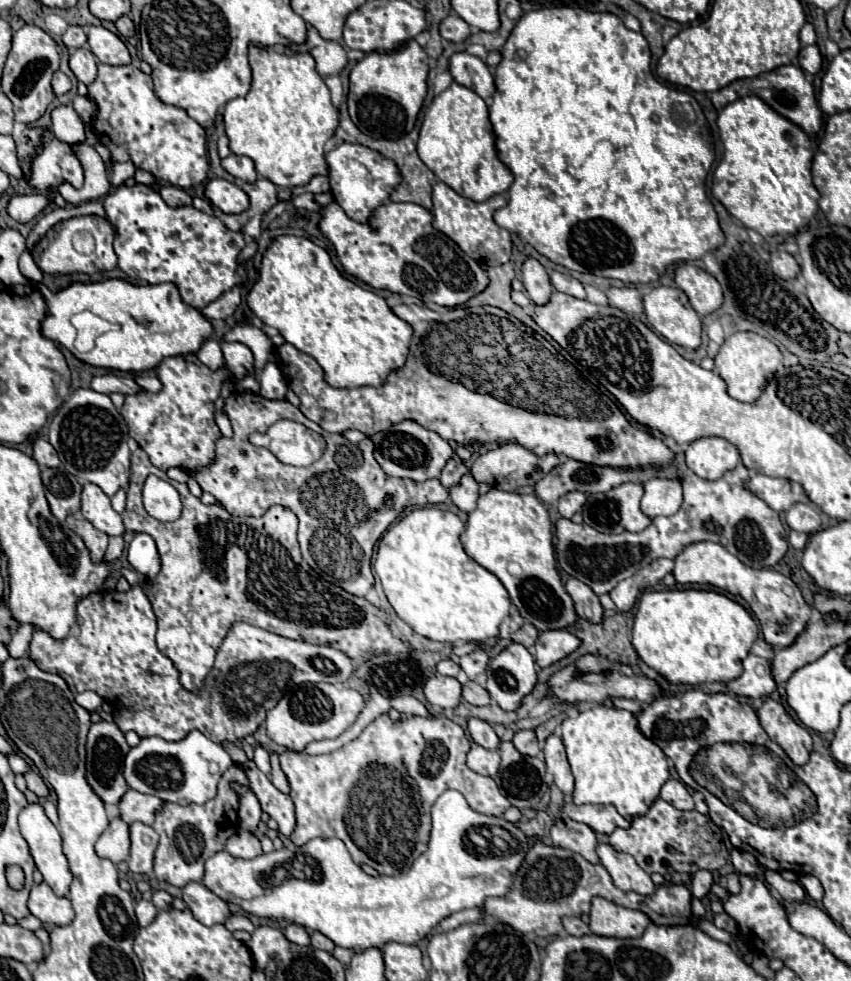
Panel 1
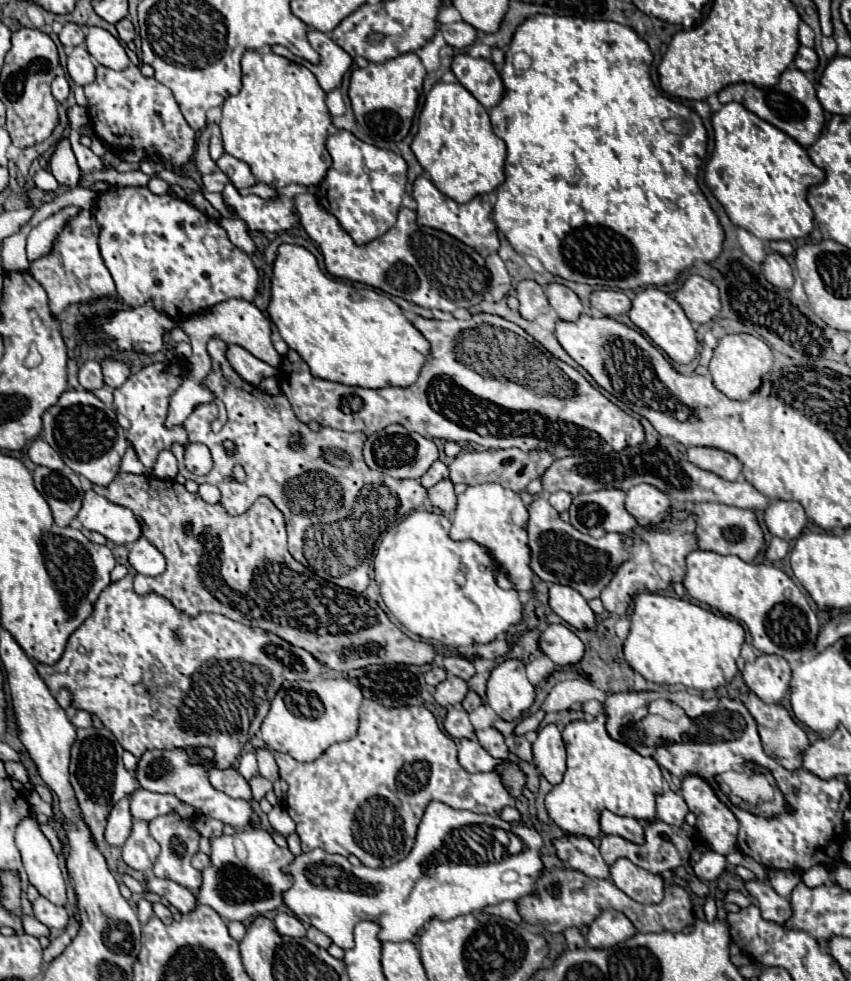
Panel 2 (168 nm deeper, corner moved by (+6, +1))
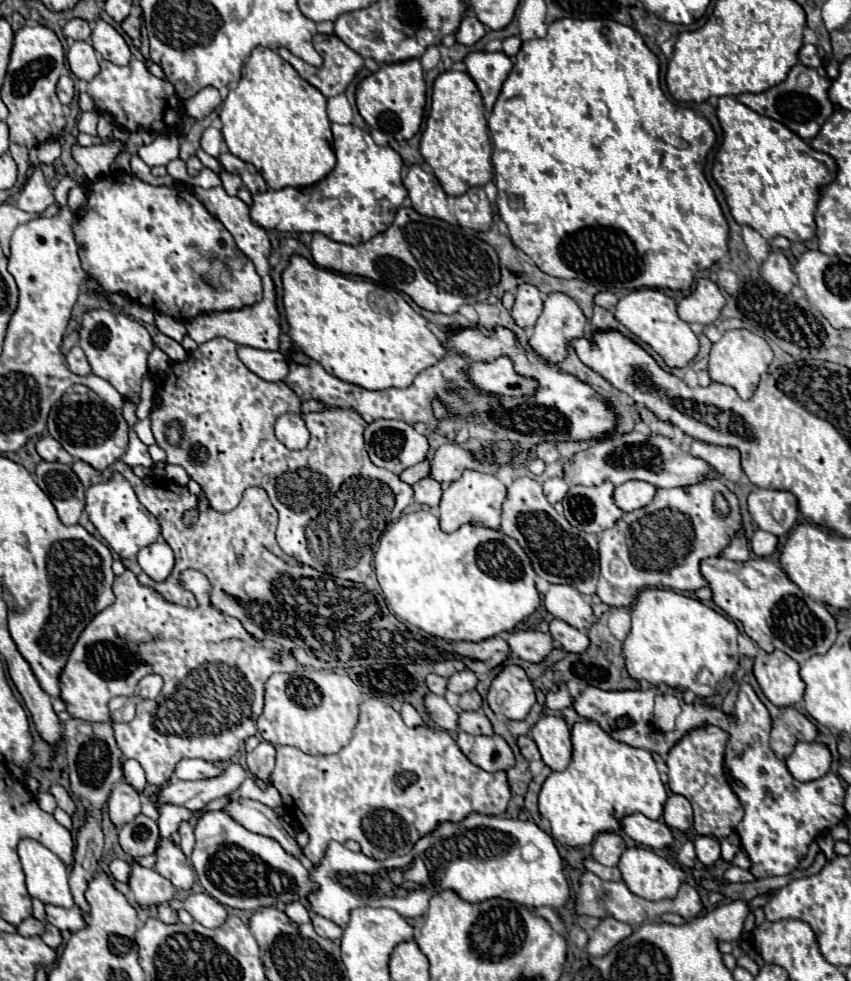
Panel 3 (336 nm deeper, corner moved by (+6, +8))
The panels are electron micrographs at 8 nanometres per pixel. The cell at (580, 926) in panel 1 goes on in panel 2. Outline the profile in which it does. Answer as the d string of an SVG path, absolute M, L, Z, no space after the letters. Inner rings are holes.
M567 928L565 932L565 938L567 938L567 944L571 946L571 948L583 948L585 944L587 944L587 940L585 940L585 936L579 932L579 928Z

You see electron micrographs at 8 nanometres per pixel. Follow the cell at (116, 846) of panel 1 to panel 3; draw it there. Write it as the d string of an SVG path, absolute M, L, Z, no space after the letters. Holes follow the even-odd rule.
M127 781L117 783L109 795L109 817L115 823L115 827L123 827L139 813L141 813L141 801L137 791Z

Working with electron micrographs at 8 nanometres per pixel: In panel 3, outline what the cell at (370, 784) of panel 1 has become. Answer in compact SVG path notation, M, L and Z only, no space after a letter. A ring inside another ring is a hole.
M367 699L367 701L361 703L359 709L361 709L359 721L357 721L357 725L355 725L355 731L353 731L353 737L351 737L349 745L345 745L345 747L343 747L339 753L335 753L335 755L307 755L307 753L303 753L303 751L297 749L297 747L277 745L277 765L275 765L273 773L271 773L271 785L279 791L279 795L281 795L281 799L283 799L283 805L285 805L285 809L289 811L289 815L291 815L293 819L297 819L297 821L301 823L301 827L309 833L309 845L303 849L303 851L305 851L305 857L307 857L309 861L313 861L313 863L321 861L323 855L325 855L325 847L329 845L329 841L345 843L347 839L355 839L355 841L361 845L363 853L365 853L367 857L373 857L373 859L387 859L387 857L393 857L393 855L407 855L407 853L413 849L413 845L415 845L421 837L425 837L425 835L429 835L431 831L435 831L435 829L439 827L439 823L443 823L443 821L459 823L459 821L463 821L463 819L465 819L467 815L471 815L471 813L481 813L481 815L503 815L503 813L505 813L507 803L509 803L509 799L511 799L511 791L509 791L505 773L501 773L501 771L499 771L499 773L487 773L487 771L483 771L481 767L475 767L475 765L461 753L461 749L457 747L457 743L451 739L451 735L449 735L447 731L443 731L443 729L433 729L433 727L429 727L429 729L411 729L411 727L407 727L407 725L403 723L401 715L399 715L391 705L387 705L387 703L379 701L379 699Z

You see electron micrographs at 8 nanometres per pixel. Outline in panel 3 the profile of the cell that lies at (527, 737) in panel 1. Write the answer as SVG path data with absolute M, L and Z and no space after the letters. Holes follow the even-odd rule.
M523 735L517 739L517 745L521 749L521 755L527 759L527 761L539 761L541 755L539 755L539 749L535 745L535 741L529 737L529 735Z

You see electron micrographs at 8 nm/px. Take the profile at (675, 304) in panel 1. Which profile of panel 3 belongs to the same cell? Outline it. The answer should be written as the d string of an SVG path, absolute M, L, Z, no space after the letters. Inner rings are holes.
M637 289L619 299L615 307L615 319L627 327L635 337L647 343L655 353L663 357L667 367L685 367L699 353L699 339L691 331L689 323L683 323L677 315L677 303L659 289Z

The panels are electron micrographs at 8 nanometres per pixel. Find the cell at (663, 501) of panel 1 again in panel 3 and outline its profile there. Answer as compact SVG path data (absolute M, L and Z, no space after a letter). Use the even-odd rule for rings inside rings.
M627 481L615 487L613 491L615 505L621 511L635 511L639 507L645 507L647 503L651 503L653 495L655 495L655 487L643 481Z

